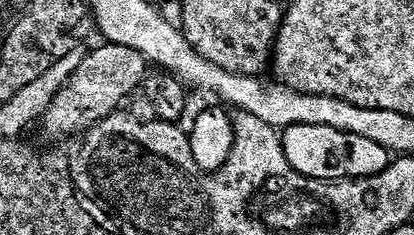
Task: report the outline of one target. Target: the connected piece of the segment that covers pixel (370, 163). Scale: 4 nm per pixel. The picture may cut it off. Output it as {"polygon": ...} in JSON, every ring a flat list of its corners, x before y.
{"polygon":[[293,125,282,133,282,146,288,155,288,163,305,177,317,181,345,181,356,177,374,177,384,172,392,163,392,154,372,139,360,139,360,135,348,135,336,131,336,127,312,127]]}

